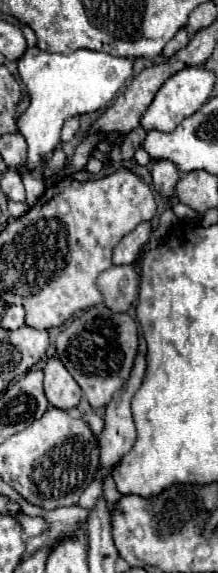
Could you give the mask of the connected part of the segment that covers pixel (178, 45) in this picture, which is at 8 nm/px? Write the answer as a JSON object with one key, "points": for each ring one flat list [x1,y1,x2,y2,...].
{"points":[[181,28,167,44,165,44,165,48,163,48,163,56,165,58,169,58,169,56,173,56,177,50,181,50,181,48,185,48,187,46,187,42,189,42,189,36,187,36,187,32]]}

